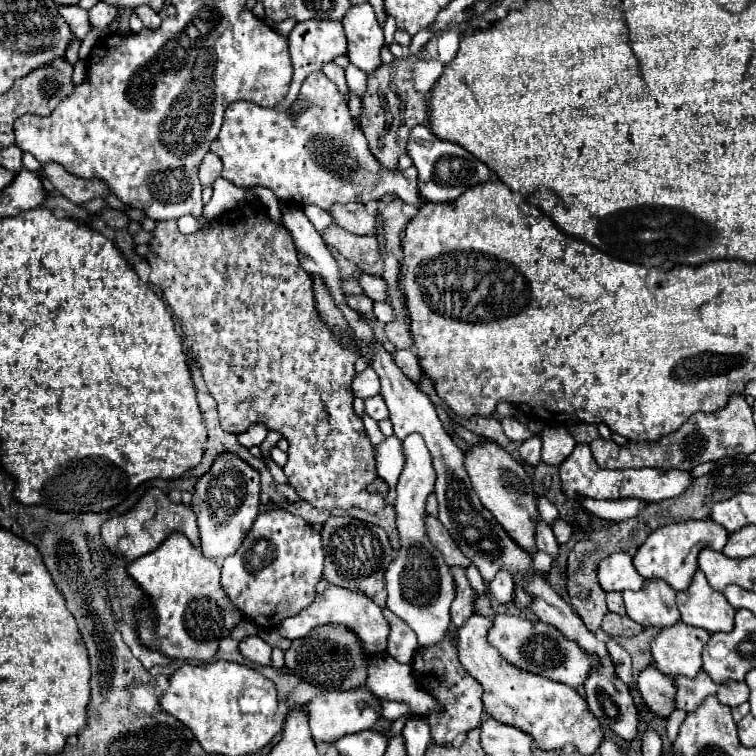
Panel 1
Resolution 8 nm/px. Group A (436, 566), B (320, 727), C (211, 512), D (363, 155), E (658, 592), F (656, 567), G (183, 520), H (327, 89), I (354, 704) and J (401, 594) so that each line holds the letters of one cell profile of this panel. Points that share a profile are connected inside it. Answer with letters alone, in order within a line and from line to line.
A J
B I
C
D H
E
F
G

